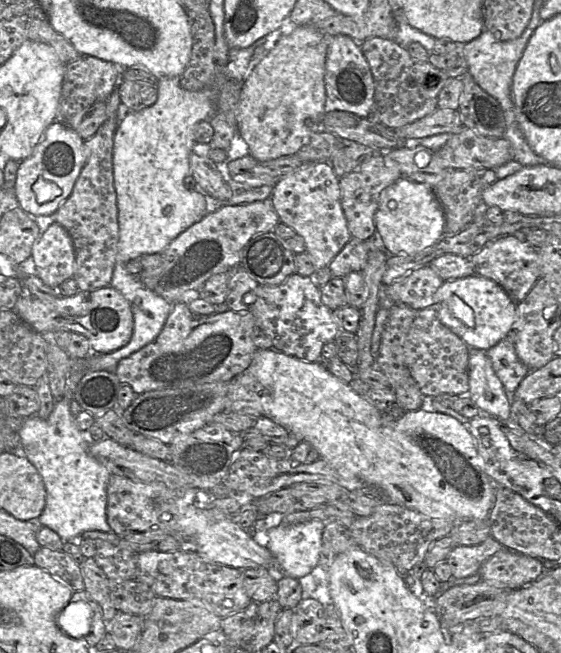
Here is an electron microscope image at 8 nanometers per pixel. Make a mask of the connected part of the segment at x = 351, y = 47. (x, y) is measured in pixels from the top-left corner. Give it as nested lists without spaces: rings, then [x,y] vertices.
[[[341,34],[328,38],[329,46],[325,64],[326,112],[341,110],[360,117],[371,116],[374,107],[375,84],[360,43],[350,36]]]

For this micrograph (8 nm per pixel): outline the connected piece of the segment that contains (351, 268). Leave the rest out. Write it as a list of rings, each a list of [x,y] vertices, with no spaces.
[[[352,237],[332,259],[328,267],[333,277],[345,277],[352,272],[361,272],[367,260],[366,241]]]

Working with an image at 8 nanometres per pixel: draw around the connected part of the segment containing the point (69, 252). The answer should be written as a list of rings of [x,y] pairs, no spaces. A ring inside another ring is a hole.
[[[59,223],[44,225],[32,247],[31,260],[36,275],[48,286],[59,285],[73,277],[76,256],[69,232]]]

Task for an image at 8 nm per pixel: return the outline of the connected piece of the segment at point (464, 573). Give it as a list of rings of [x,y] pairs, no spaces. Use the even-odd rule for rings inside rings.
[[[492,537],[475,546],[456,546],[445,562],[450,566],[452,579],[461,579],[477,574],[481,566],[503,546]]]

